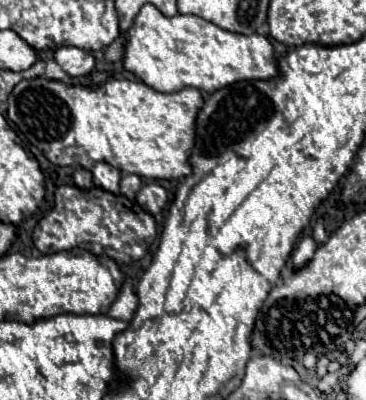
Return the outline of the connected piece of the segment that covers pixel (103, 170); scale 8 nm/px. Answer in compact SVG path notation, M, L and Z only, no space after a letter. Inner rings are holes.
M96 163L92 169L94 185L100 189L106 189L110 193L116 193L116 195L120 193L120 177L122 177L122 173L108 163Z

